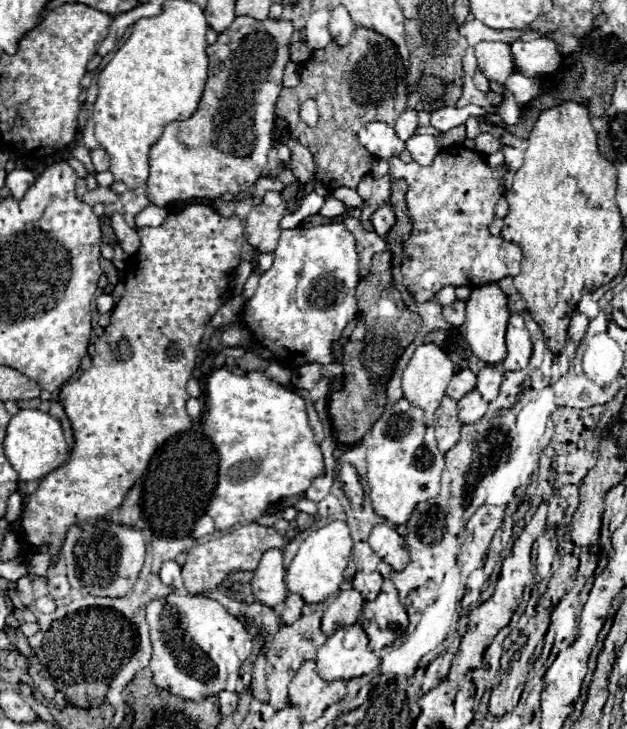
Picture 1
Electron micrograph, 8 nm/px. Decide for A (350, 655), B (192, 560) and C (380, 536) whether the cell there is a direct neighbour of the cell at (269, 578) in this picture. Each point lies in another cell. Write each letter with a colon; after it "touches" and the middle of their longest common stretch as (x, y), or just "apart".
A: apart
B: touches (264, 552)
C: apart

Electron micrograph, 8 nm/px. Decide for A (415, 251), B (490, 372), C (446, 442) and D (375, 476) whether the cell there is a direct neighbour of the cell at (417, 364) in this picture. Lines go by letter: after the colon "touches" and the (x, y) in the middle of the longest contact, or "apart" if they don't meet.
A: apart
B: apart
C: touches (437, 409)
D: touches (420, 407)

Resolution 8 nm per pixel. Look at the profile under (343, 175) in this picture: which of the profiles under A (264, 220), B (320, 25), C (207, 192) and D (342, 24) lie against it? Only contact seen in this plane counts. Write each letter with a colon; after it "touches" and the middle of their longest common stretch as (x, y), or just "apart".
A: apart
B: touches (323, 47)
C: touches (277, 101)
D: touches (349, 39)

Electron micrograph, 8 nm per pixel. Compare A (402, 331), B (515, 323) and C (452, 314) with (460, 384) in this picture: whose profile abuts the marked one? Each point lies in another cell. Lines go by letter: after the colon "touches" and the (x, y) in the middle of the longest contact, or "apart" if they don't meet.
A: apart
B: apart
C: apart

